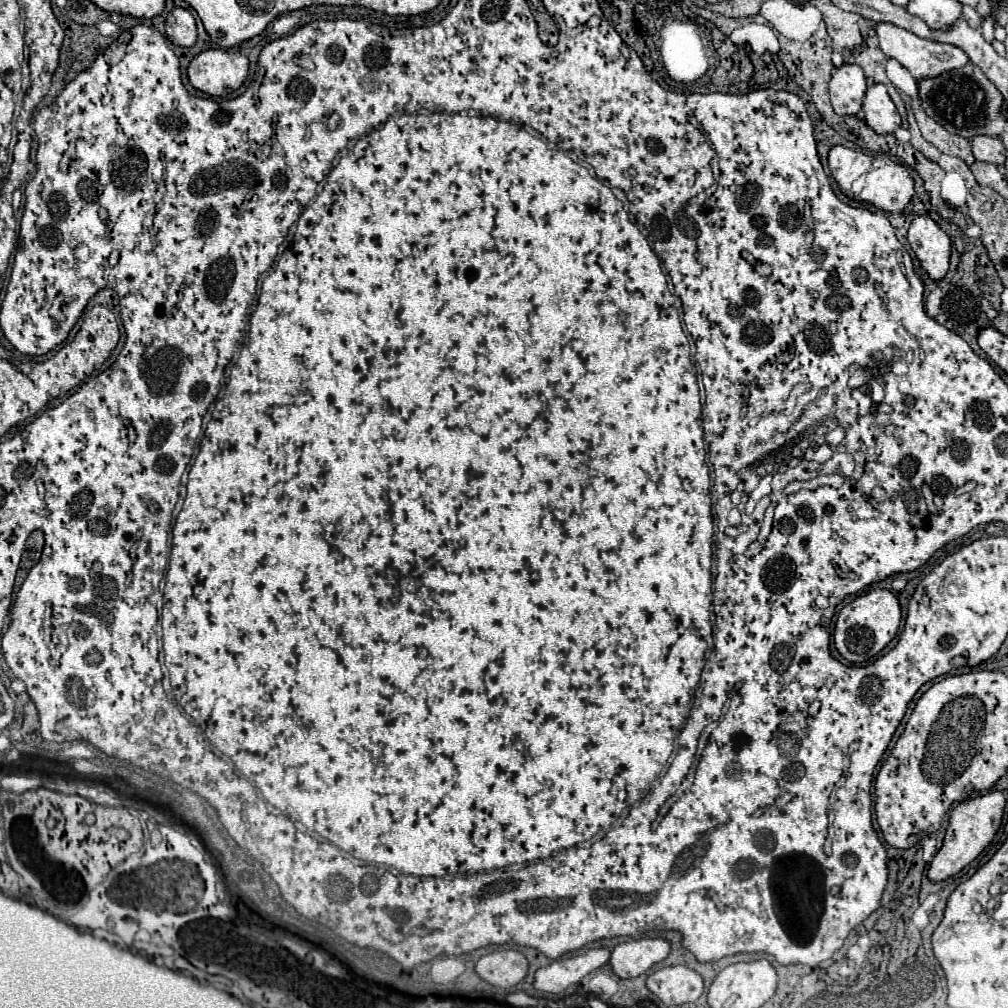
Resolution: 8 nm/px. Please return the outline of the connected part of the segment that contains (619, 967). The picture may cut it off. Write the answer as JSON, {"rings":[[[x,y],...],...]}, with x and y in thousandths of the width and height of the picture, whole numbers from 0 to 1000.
{"rings":[[[657,930],[625,932],[607,941],[605,959],[615,971],[625,971],[641,965],[651,955],[665,947],[665,936]]]}

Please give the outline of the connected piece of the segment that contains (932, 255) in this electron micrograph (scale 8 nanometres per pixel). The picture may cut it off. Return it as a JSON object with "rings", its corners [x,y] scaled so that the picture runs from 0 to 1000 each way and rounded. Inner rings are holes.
{"rings":[[[915,213],[907,215],[901,227],[901,241],[925,277],[935,277],[940,271],[944,239],[929,219]]]}

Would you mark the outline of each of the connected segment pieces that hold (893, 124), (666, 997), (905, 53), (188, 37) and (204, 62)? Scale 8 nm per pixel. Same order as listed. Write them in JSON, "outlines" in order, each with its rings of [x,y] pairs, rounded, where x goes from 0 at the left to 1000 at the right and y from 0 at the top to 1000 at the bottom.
{"outlines":[[[[873,82],[861,86],[855,110],[857,110],[857,120],[869,132],[887,132],[893,126],[893,114],[883,94],[879,92],[879,86]]],[[[667,957],[649,963],[641,979],[659,995],[659,997],[679,997],[690,993],[698,983],[698,973],[694,965],[681,957]]],[[[871,23],[869,25],[869,37],[873,41],[873,49],[889,59],[893,64],[897,64],[903,74],[907,78],[915,78],[915,76],[927,76],[927,74],[935,74],[938,70],[944,70],[944,68],[950,68],[954,64],[958,64],[962,59],[960,55],[948,47],[948,45],[940,45],[940,43],[933,43],[933,41],[923,41],[923,39],[915,39],[895,27],[889,27],[885,23]]],[[[175,7],[165,17],[165,35],[167,35],[167,39],[173,45],[190,47],[194,43],[194,23],[192,23],[192,17],[185,9]]],[[[204,49],[187,64],[187,80],[192,88],[220,96],[236,88],[246,74],[246,59],[234,51]]]]}

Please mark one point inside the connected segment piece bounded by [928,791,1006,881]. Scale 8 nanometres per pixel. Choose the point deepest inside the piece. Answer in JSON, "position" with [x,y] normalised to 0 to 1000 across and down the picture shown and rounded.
{"position":[966,815]}

